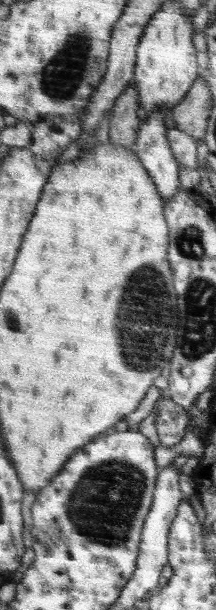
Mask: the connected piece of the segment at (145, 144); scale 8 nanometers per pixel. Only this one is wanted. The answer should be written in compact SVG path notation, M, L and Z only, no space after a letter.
M152 112L137 129L134 151L142 165L149 170L158 193L166 200L177 195L180 185L178 164L170 149L168 131L164 124L166 112Z

